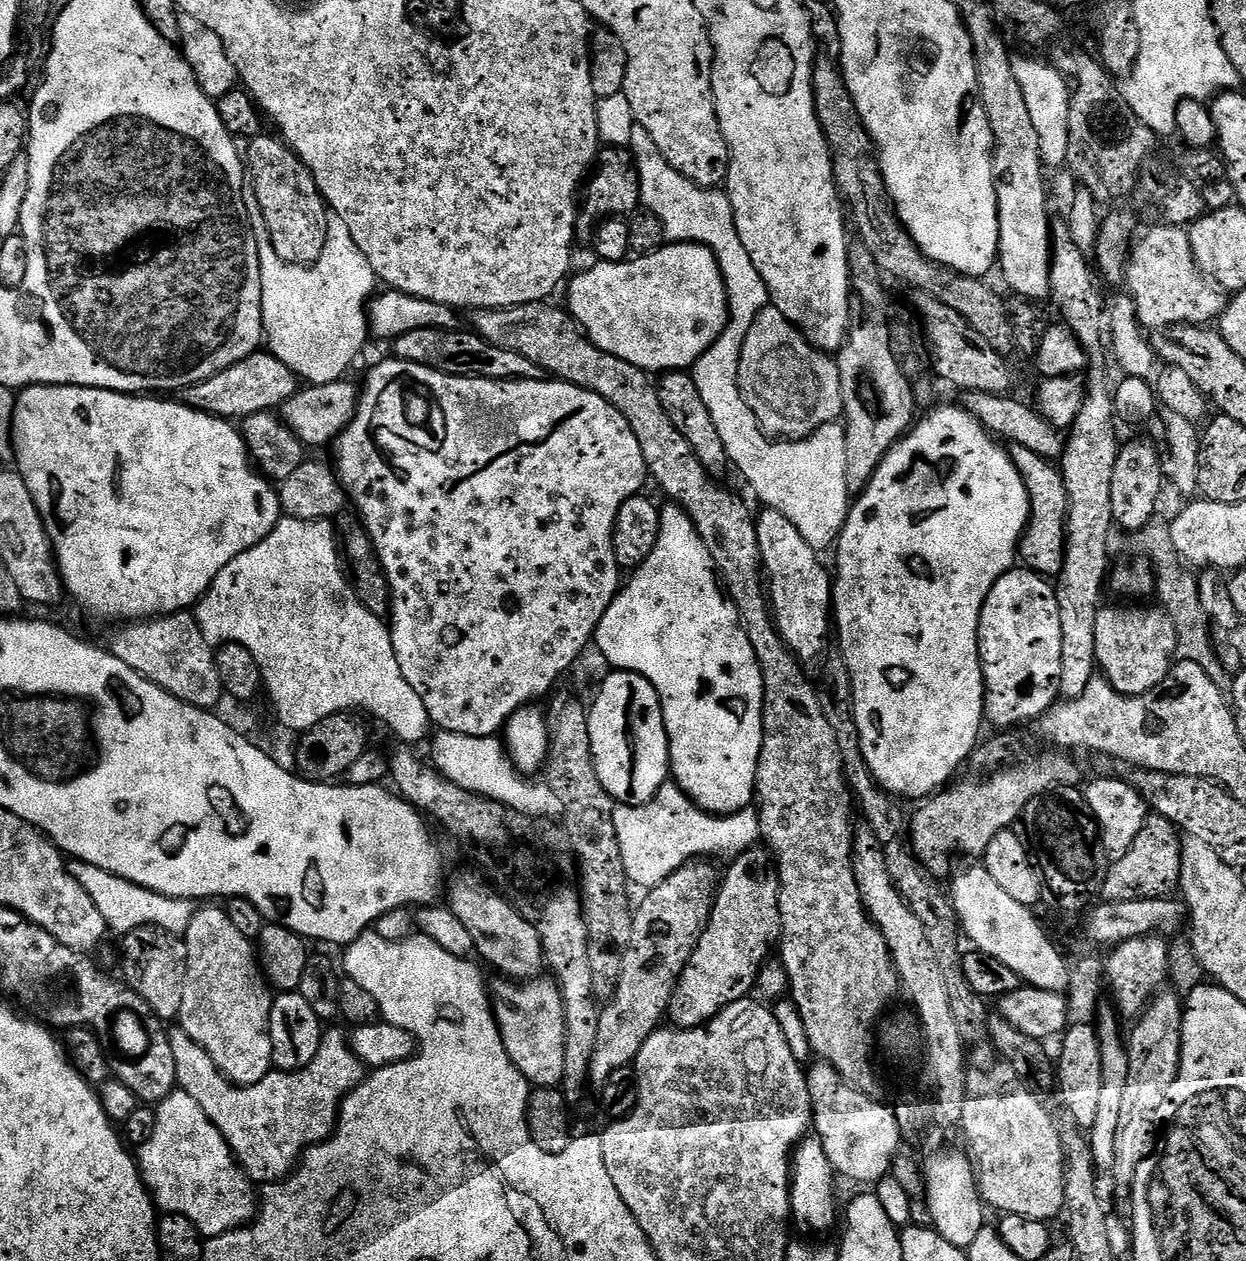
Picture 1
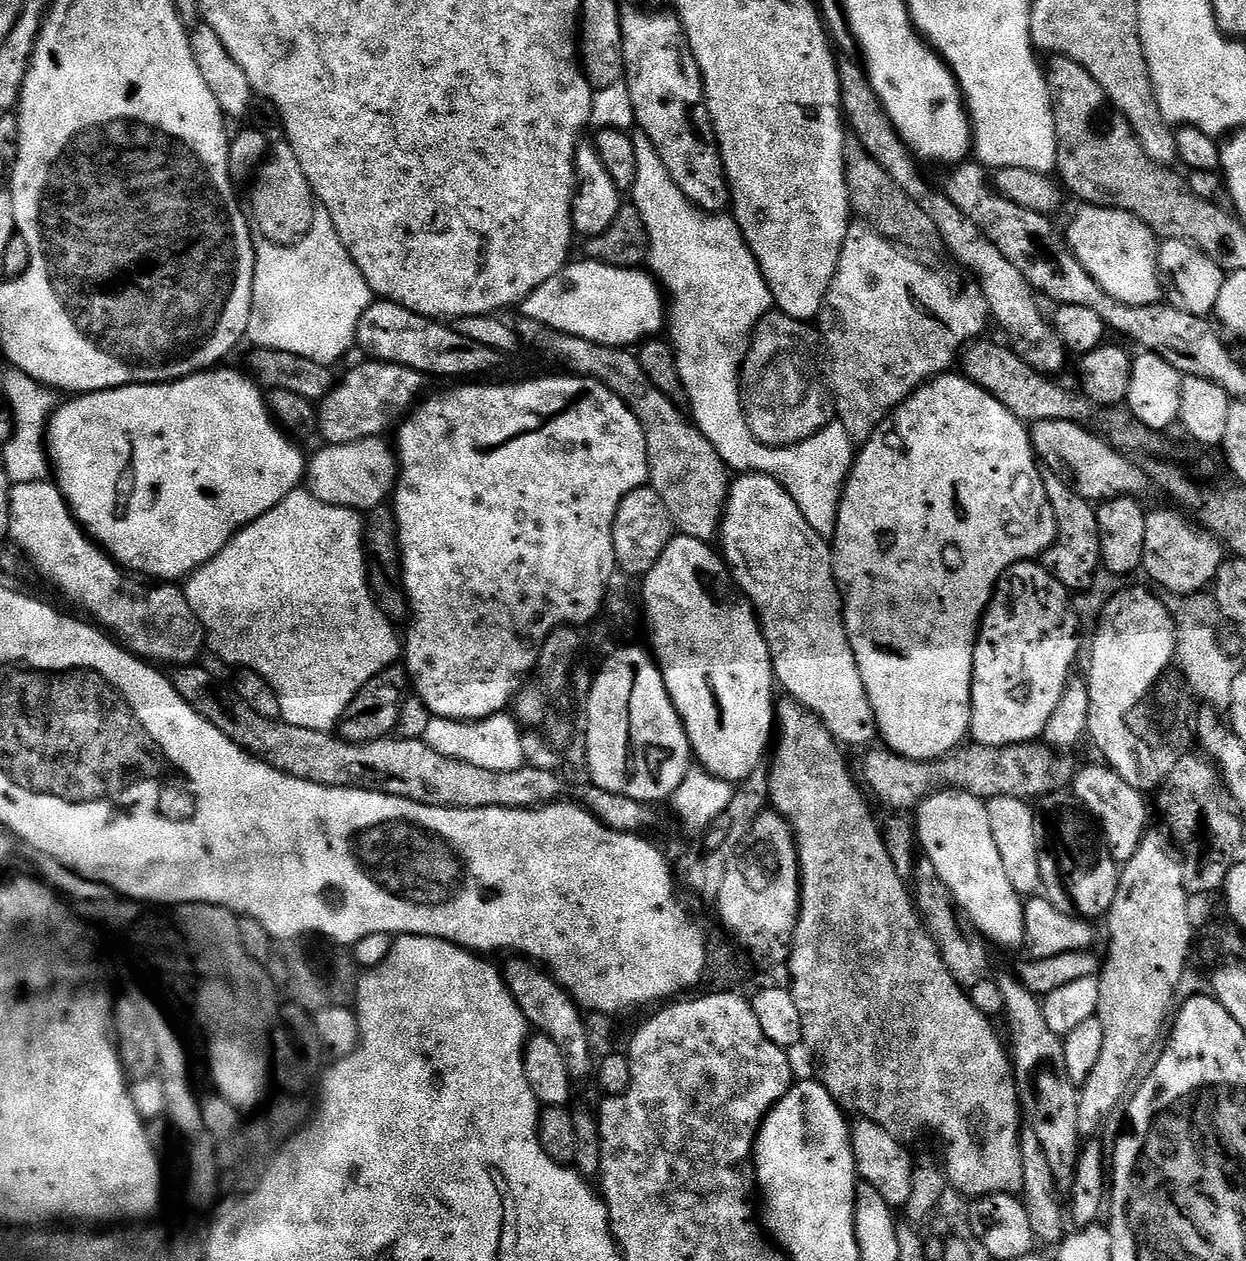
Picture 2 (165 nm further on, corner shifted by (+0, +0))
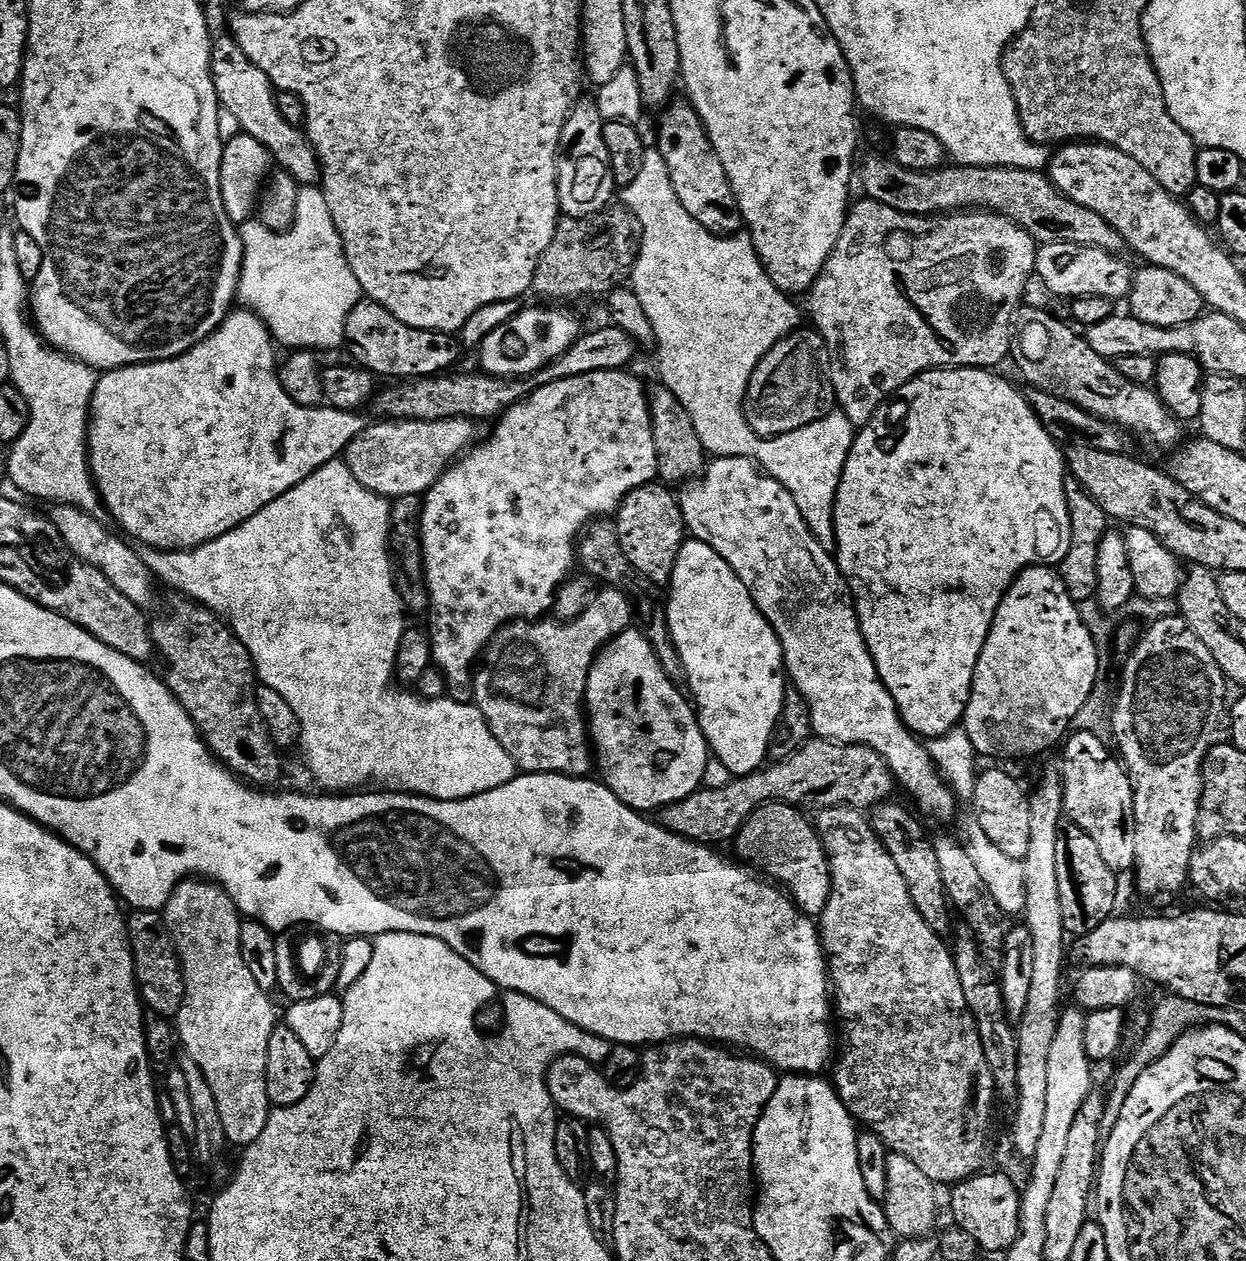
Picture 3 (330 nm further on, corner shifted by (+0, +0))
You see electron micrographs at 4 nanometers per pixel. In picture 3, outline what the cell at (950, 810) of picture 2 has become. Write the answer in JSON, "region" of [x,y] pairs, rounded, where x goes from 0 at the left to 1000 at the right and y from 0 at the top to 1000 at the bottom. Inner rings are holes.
{"region":[[[579,362],[572,364],[566,370],[561,379],[550,383],[545,388],[544,396],[546,397],[546,404],[549,408],[550,420],[558,427],[569,431],[590,452],[592,458],[596,458],[599,468],[602,468],[602,471],[605,474],[605,477],[608,481],[610,486],[616,491],[618,496],[622,500],[623,504],[625,506],[626,511],[628,512],[632,538],[644,550],[650,560],[652,581],[659,587],[670,587],[672,590],[691,590],[696,593],[701,593],[710,603],[713,608],[716,610],[716,614],[719,617],[720,623],[723,626],[726,624],[729,626],[730,630],[735,634],[736,639],[743,646],[752,647],[754,650],[762,649],[767,644],[767,638],[769,638],[768,632],[766,630],[761,619],[754,615],[754,611],[751,608],[751,605],[748,603],[748,600],[745,596],[744,592],[726,575],[726,570],[723,569],[722,564],[719,561],[717,554],[711,547],[709,542],[706,540],[706,535],[701,528],[701,522],[695,512],[693,504],[690,499],[690,491],[687,489],[687,480],[684,475],[684,469],[681,466],[681,462],[677,459],[677,456],[675,455],[674,449],[671,446],[669,439],[659,433],[655,424],[650,420],[650,417],[644,411],[644,404],[640,404],[640,398],[637,398],[634,389],[631,389],[631,385],[628,385],[621,378],[611,374],[603,365],[597,365],[595,362]]]}

